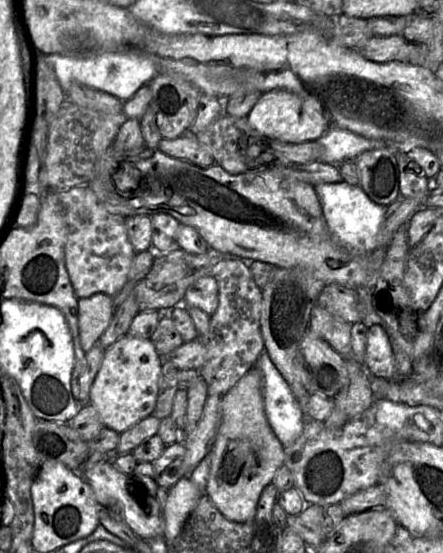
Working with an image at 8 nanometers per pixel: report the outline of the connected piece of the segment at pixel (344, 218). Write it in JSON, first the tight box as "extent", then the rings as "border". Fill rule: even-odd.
{"extent":[314,183,388,254],"border":[[[323,183],[314,186],[314,189],[321,202],[327,226],[338,240],[362,254],[368,254],[382,246],[379,232],[388,207],[374,204],[359,185]]]}

